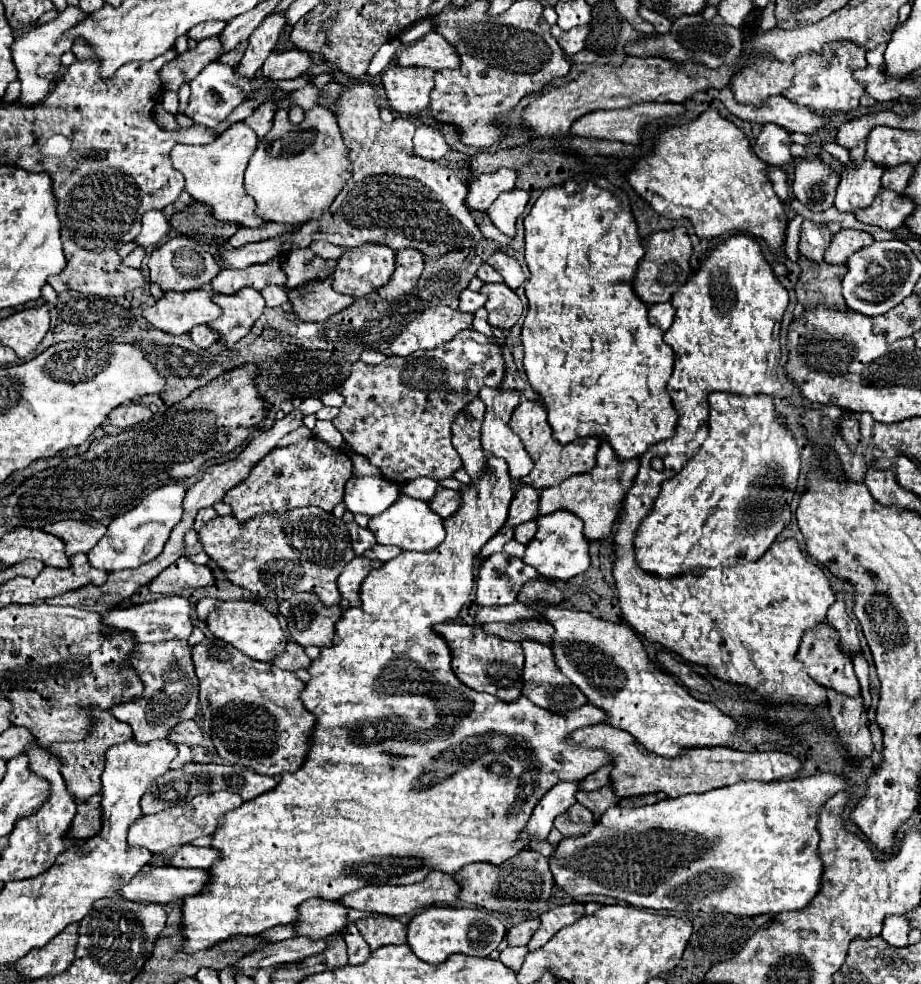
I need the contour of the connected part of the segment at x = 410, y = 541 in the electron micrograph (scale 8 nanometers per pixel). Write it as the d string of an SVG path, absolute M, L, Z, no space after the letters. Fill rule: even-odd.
M400 494L400 498L390 506L390 510L384 510L378 516L370 518L368 528L376 536L378 544L394 544L402 550L416 550L416 552L432 552L444 542L446 530L444 530L444 518L438 516L428 502L410 498L406 494Z

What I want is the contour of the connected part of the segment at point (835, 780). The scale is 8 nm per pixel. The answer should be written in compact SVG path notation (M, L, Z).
M824 772L818 776L808 778L796 778L796 780L778 780L778 782L738 782L728 788L710 790L704 794L686 794L680 798L666 798L652 806L640 806L640 808L608 808L604 816L596 822L596 826L578 838L564 838L554 856L550 858L550 870L556 878L556 886L562 886L570 896L582 896L582 894L604 894L612 896L616 900L624 900L626 904L638 906L638 908L652 908L652 910L672 910L672 912L730 912L736 916L756 916L756 914L780 914L786 910L802 910L806 908L822 884L822 858L818 852L820 834L818 834L818 812L824 806L824 802L834 796L836 792L844 790L848 786L848 778L832 772Z

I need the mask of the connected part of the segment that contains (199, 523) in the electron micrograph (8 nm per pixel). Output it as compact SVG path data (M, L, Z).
M202 508L200 512L198 512L198 516L196 516L196 522L194 522L194 530L196 532L200 532L200 528L206 524L206 522L210 522L212 518L216 518L218 514L216 514L216 510L214 508Z

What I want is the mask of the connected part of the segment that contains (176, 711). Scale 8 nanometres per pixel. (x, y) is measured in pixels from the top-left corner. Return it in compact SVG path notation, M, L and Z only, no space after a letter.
M158 642L158 644L138 644L130 656L130 666L134 666L144 682L144 692L138 702L122 704L112 710L114 718L126 722L134 730L134 740L148 744L154 740L168 738L168 732L184 722L194 720L198 714L198 678L194 674L190 646L188 642Z

